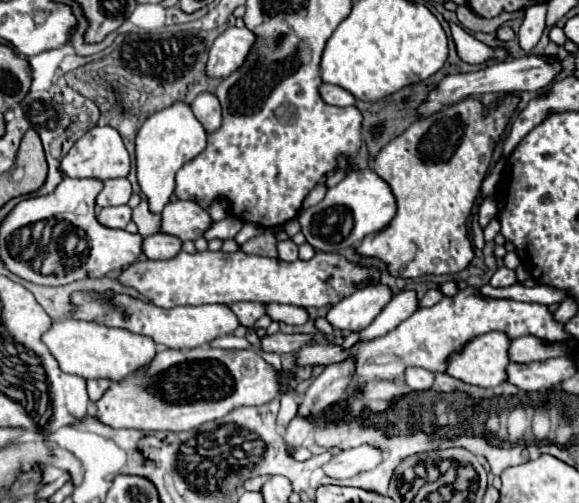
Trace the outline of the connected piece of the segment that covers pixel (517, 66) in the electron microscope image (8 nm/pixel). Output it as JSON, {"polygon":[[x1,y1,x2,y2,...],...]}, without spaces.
{"polygon":[[523,55,519,59,507,59,493,63,477,73,465,73,465,75,447,75,435,91,429,93,427,103,419,107,421,117,427,117,451,103,457,103,469,95,481,95,481,93,515,93,515,91,541,91,547,89,555,77,561,73,561,63,557,59,551,59,547,55]]}

